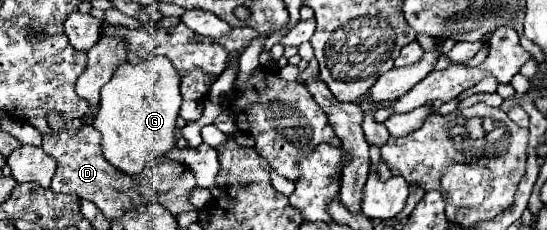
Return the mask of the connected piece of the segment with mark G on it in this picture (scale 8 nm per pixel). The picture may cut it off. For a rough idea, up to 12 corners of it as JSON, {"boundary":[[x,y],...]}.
{"boundary":[[123,62],[101,88],[103,158],[139,174],[175,146],[181,76]]}

